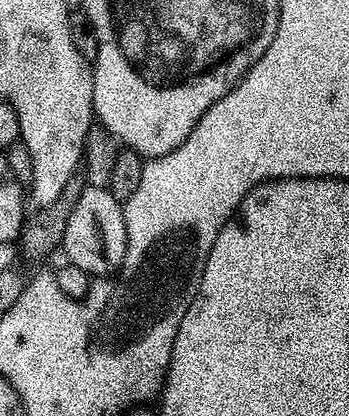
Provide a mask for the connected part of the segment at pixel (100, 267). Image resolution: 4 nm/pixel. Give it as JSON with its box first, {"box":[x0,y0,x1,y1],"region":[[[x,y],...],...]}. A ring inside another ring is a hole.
{"box":[60,184,127,279],"region":[[[86,184],[71,210],[65,234],[60,241],[60,248],[65,249],[64,260],[100,279],[106,275],[116,274],[126,247],[127,227],[122,202],[117,201],[115,195],[109,193],[108,188],[100,189]]]}

